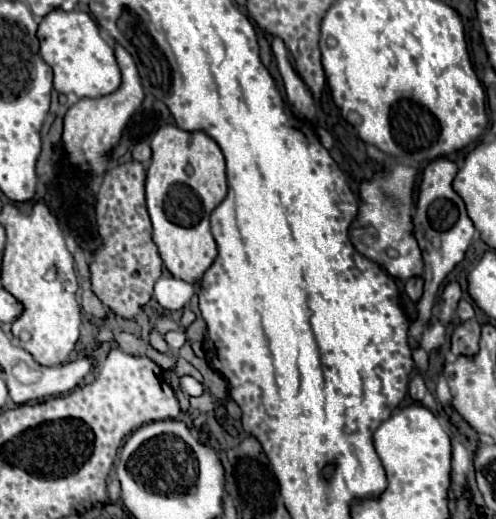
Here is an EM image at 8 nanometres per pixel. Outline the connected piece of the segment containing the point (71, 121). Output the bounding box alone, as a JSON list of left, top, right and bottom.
[63,47,143,175]

